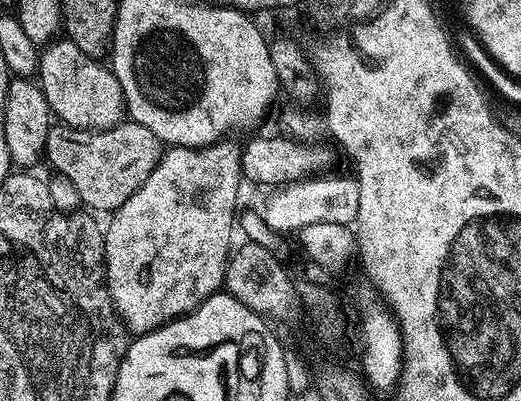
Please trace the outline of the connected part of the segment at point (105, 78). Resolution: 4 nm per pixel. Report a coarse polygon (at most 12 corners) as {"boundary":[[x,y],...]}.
{"boundary":[[70,40],[43,46],[38,80],[57,122],[112,129],[122,87]]}

